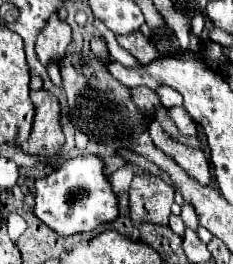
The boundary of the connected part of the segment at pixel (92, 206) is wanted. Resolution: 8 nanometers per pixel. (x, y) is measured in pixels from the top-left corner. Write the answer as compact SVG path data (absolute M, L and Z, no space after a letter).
M76 156L58 166L50 176L36 180L34 214L58 236L90 232L98 224L112 222L118 216L118 200L102 172L102 162L96 156Z

